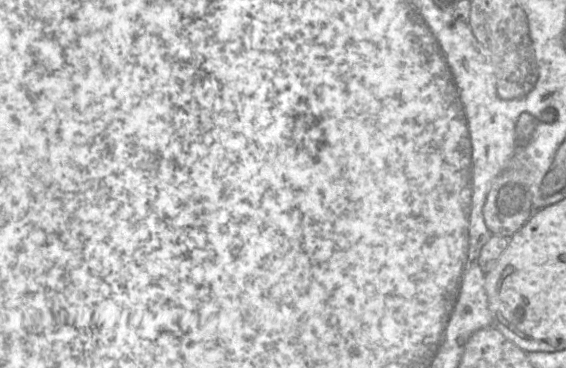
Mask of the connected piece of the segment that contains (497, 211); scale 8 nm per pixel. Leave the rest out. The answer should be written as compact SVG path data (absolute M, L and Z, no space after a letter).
M522 113L517 120L515 152L508 166L494 180L483 207L483 218L492 235L511 238L528 222L533 214L529 163L524 149L531 140L536 125L537 119L529 113Z

